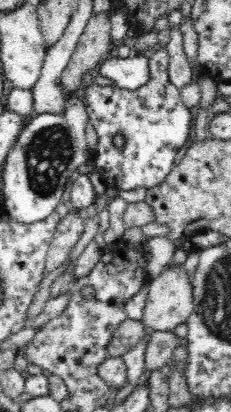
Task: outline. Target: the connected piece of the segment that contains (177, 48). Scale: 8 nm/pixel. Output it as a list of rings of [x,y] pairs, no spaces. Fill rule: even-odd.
[[[176,25],[169,27],[168,32],[170,39],[164,47],[169,56],[167,77],[172,86],[182,90],[186,85],[190,85],[192,80],[192,73],[184,54],[184,36]]]

